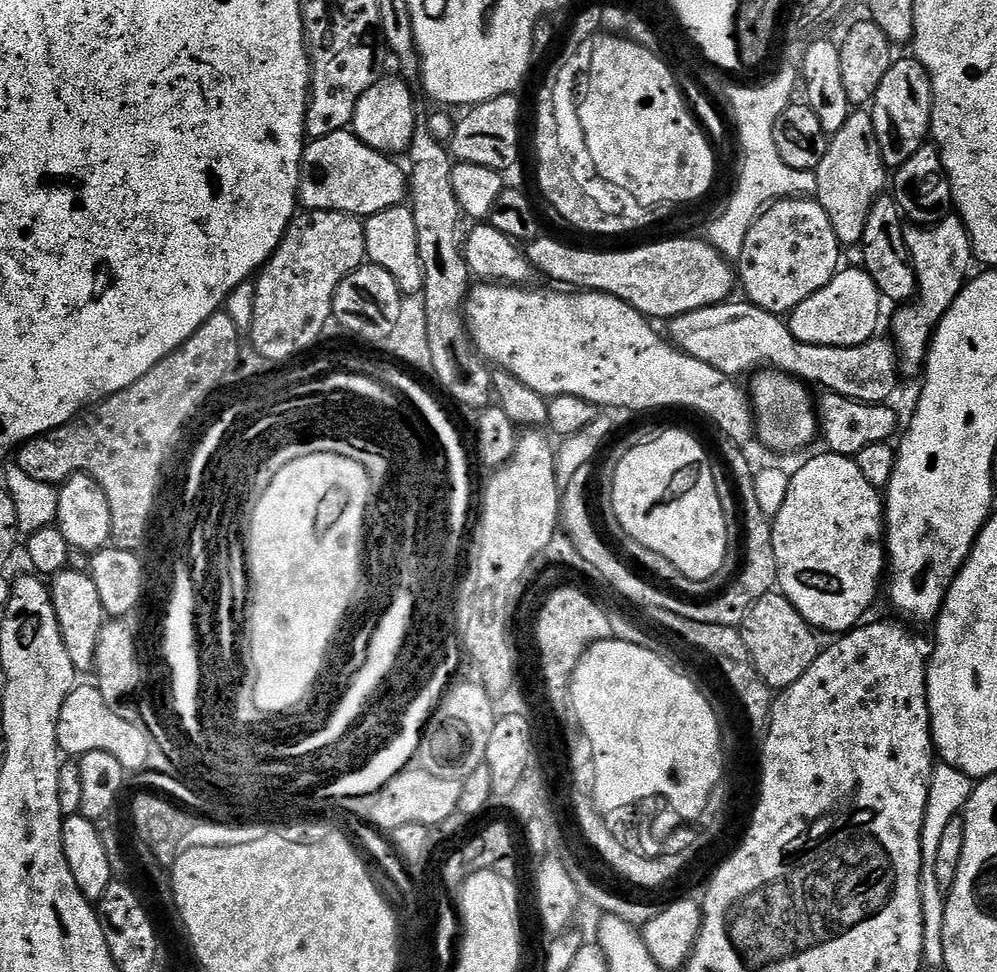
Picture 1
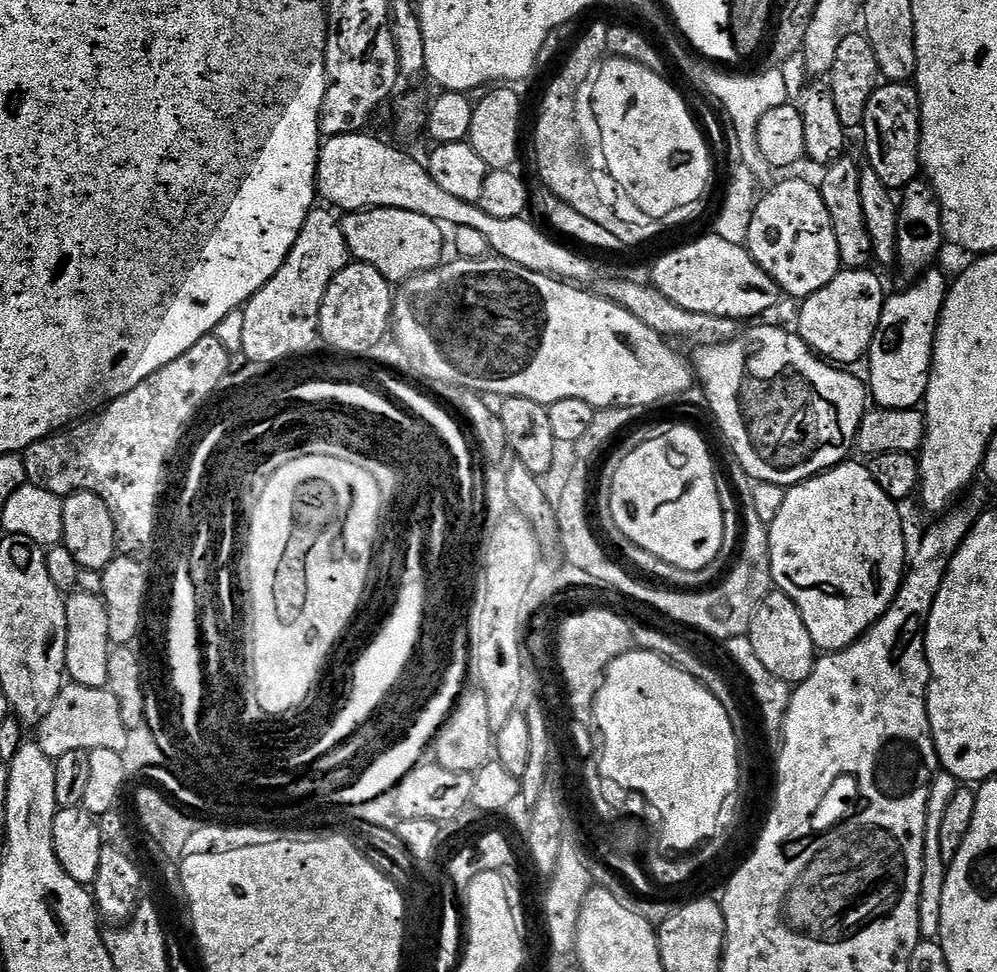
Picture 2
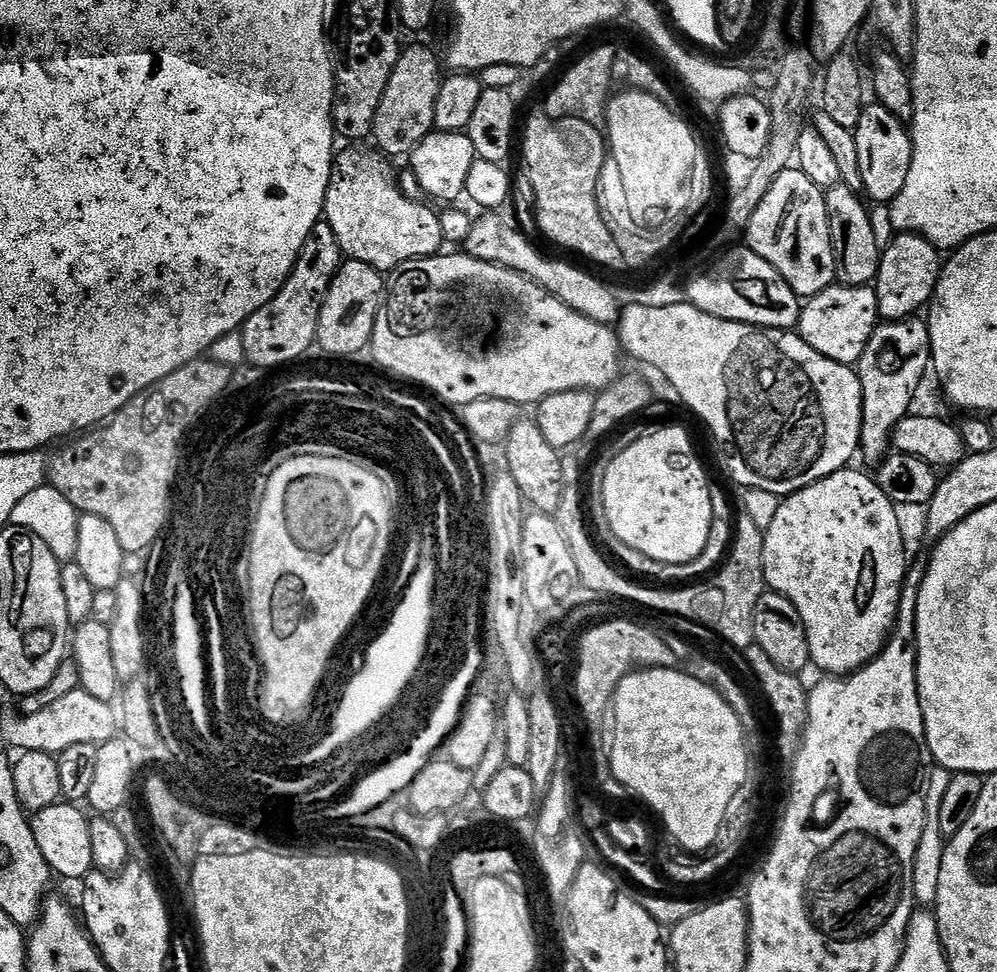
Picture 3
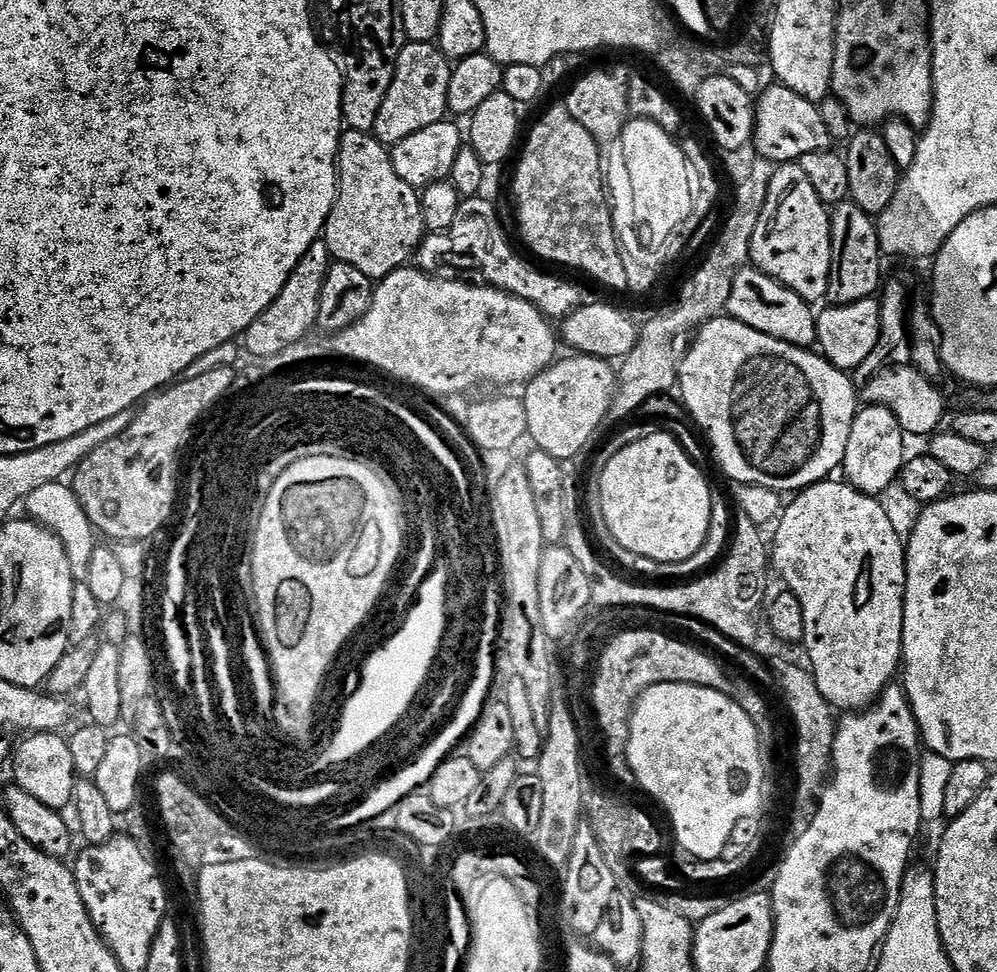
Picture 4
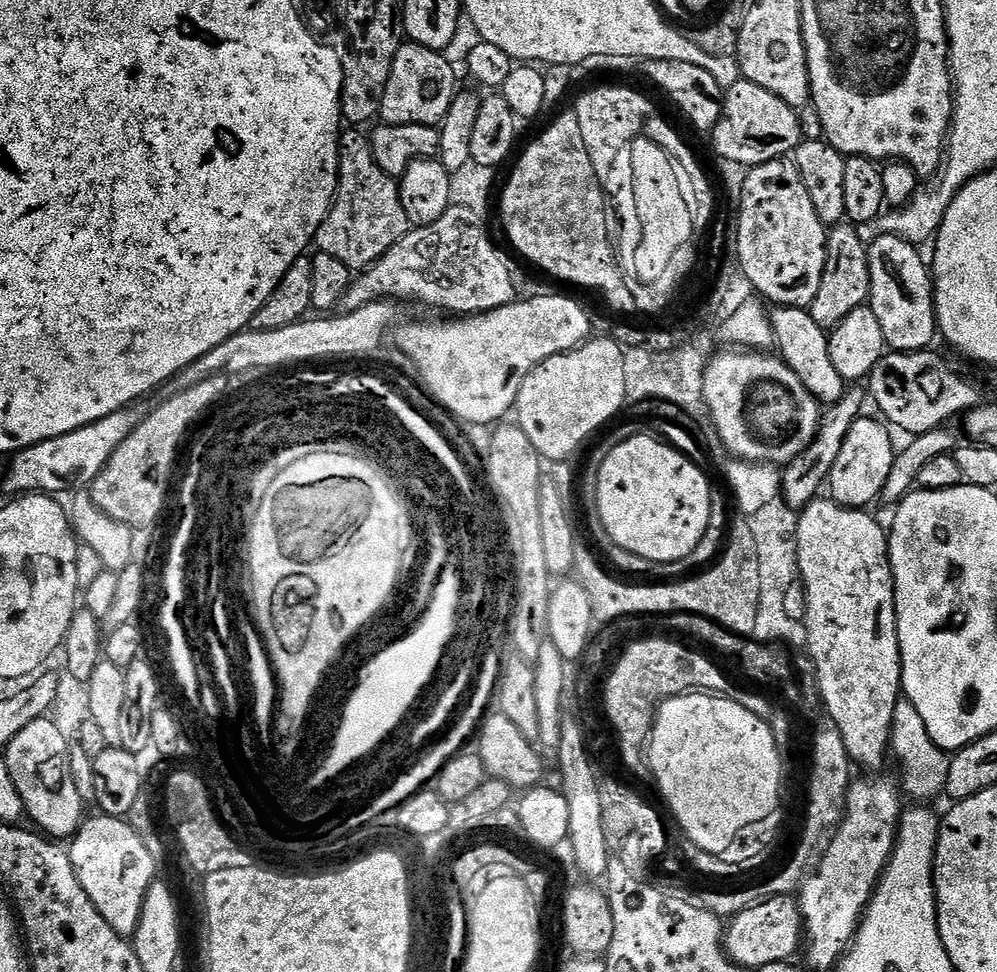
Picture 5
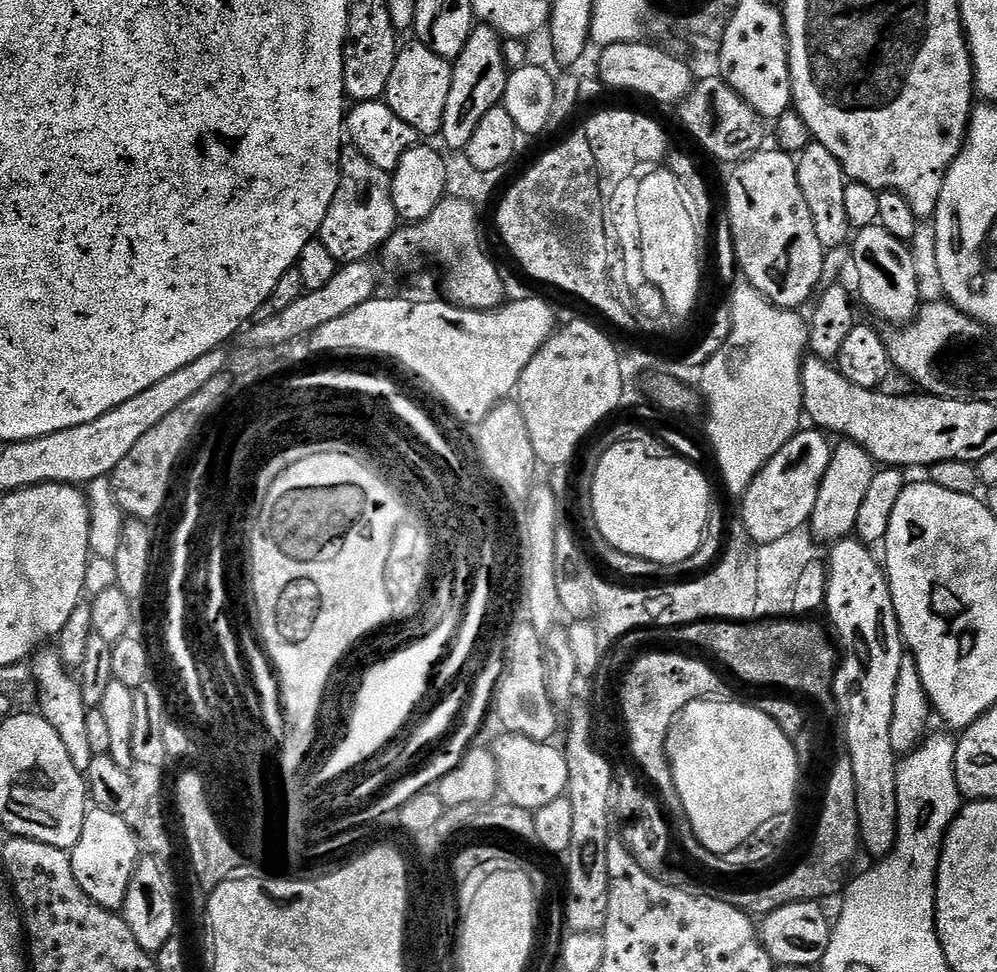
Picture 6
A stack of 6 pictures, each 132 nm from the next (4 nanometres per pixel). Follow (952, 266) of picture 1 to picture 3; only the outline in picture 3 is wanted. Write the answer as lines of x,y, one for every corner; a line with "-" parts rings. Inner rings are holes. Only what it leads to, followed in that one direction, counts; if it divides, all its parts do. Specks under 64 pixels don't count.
911,318
888,323
877,323
870,342
866,342
866,350
862,354
858,365
858,375
862,386
862,430
860,431
859,455
865,456
872,466
879,465
885,456
889,455
892,443
892,430
902,422
904,417
913,411
912,399
920,388
920,379
924,371
929,371
932,359
932,347
930,346
930,330
928,321
924,318

